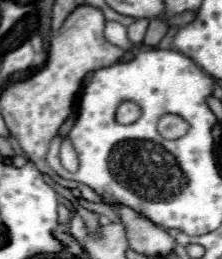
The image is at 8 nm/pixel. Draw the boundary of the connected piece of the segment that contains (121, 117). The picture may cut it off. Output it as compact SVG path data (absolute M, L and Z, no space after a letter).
M131 100L119 104L119 108L117 108L117 122L119 124L133 124L139 116L141 116L141 108Z

